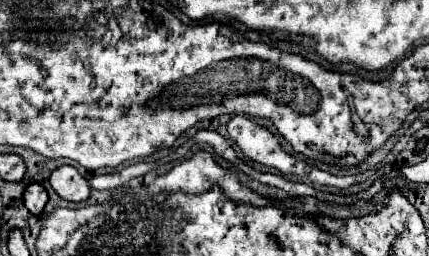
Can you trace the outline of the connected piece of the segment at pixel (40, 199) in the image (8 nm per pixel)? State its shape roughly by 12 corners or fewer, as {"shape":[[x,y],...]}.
{"shape":[[39,183],[27,185],[23,205],[41,215],[47,193]]}

